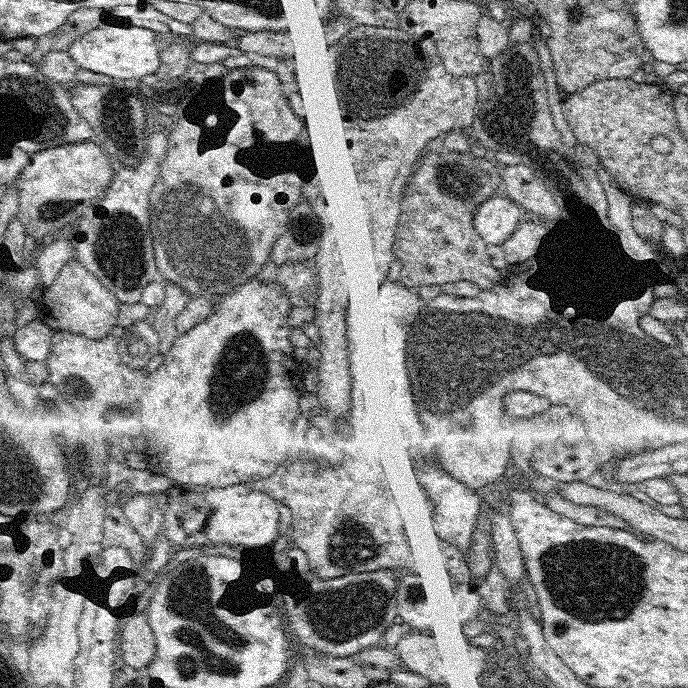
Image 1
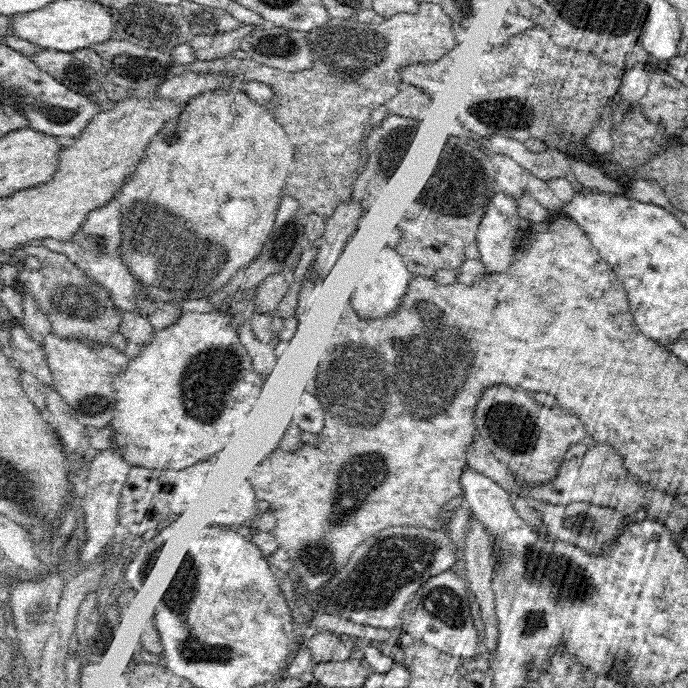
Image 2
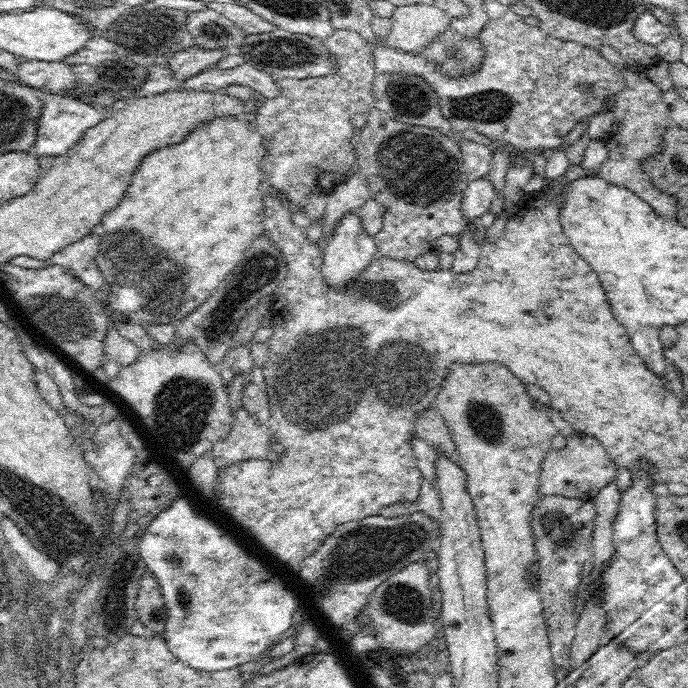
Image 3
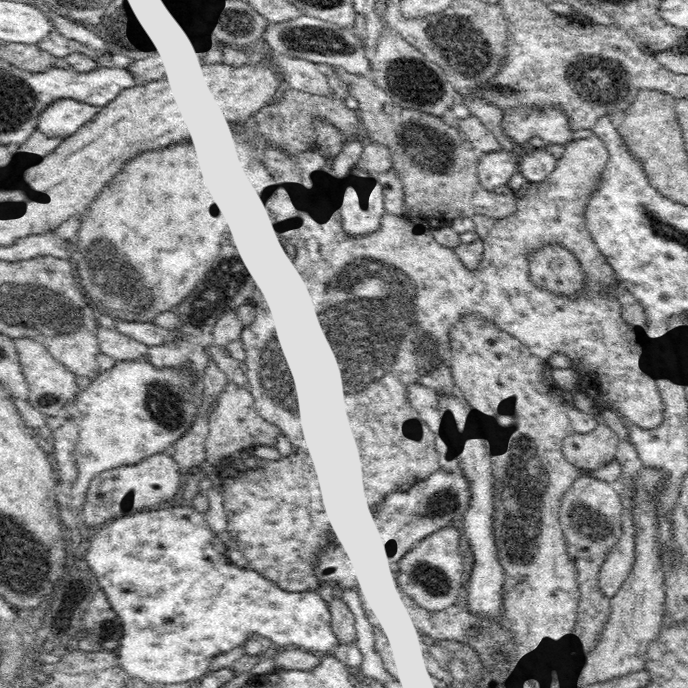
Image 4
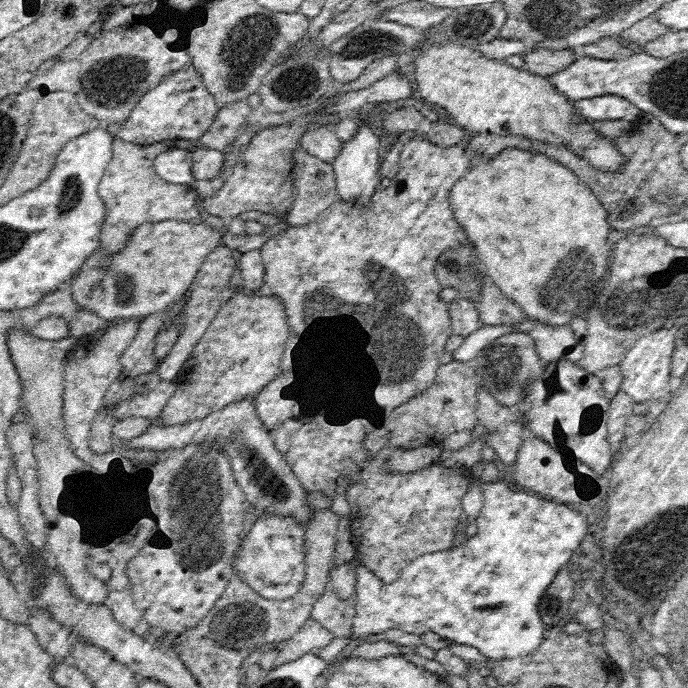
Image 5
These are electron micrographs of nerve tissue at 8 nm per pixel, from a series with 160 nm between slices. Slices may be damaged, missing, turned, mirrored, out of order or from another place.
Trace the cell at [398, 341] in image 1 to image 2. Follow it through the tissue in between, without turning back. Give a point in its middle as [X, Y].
[378, 286]

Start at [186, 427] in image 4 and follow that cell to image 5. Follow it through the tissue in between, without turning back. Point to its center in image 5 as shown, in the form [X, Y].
[566, 407]

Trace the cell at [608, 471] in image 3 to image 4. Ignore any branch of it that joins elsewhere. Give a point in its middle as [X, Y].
[587, 452]

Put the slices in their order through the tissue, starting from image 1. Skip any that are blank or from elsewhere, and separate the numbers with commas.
1, 2, 3, 4, 5

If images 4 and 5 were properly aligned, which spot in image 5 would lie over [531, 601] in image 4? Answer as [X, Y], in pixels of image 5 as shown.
[172, 608]

